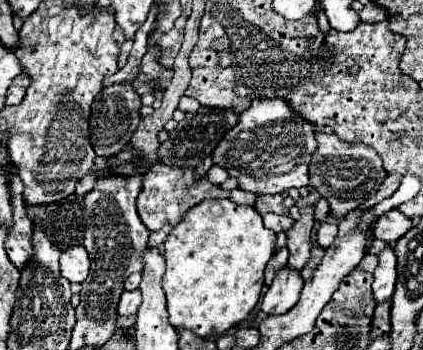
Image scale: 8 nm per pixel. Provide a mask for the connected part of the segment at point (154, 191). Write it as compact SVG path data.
M156 163L142 177L142 191L138 195L136 207L138 207L138 215L140 215L142 223L148 227L148 231L158 231L164 225L180 223L180 219L192 205L198 205L204 199L222 199L222 197L228 197L228 191L224 191L218 185L212 185L206 177L194 179L192 169L178 169L178 167L168 167L168 165Z

